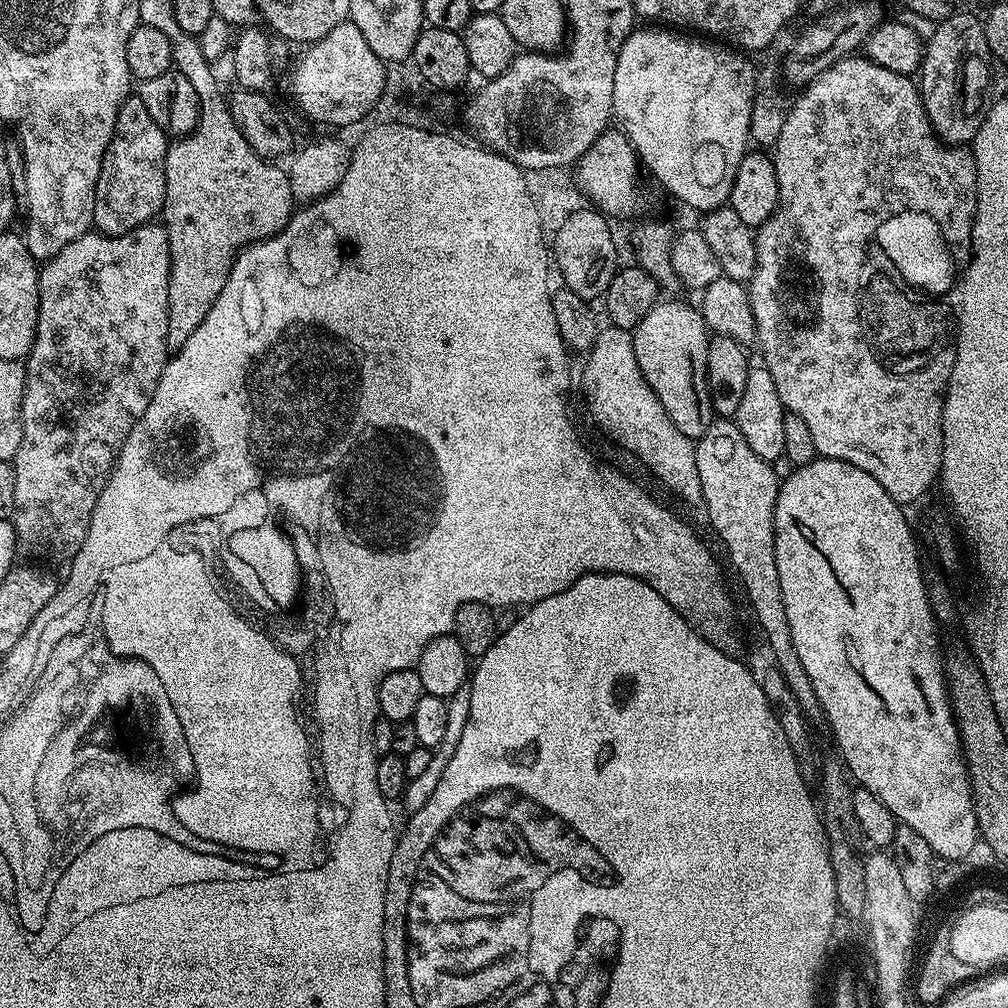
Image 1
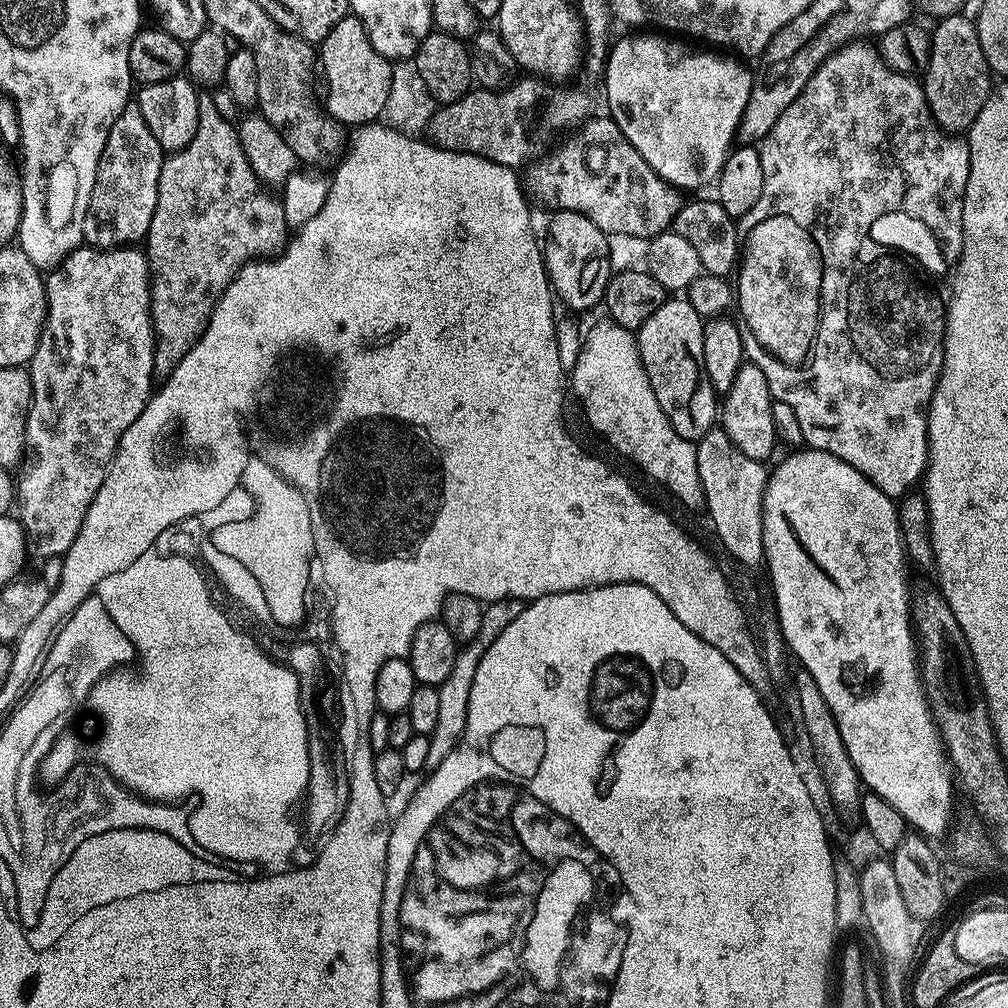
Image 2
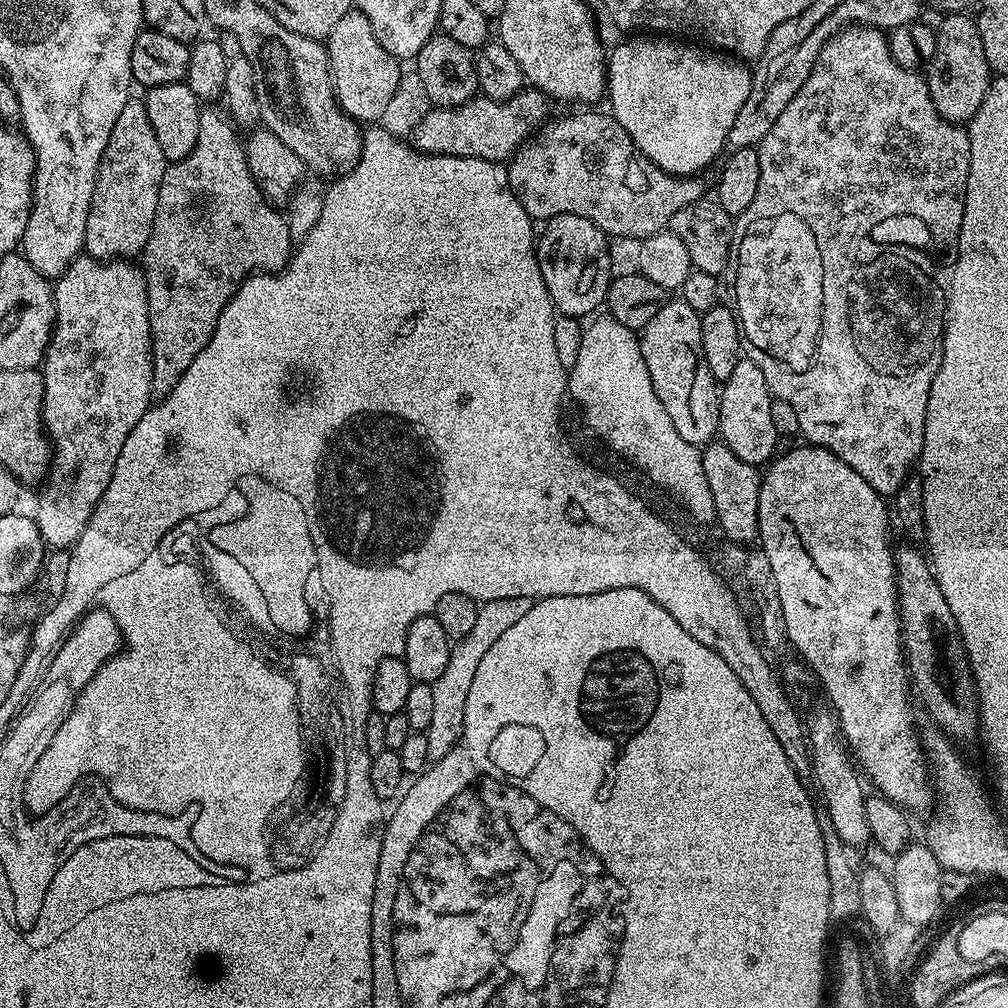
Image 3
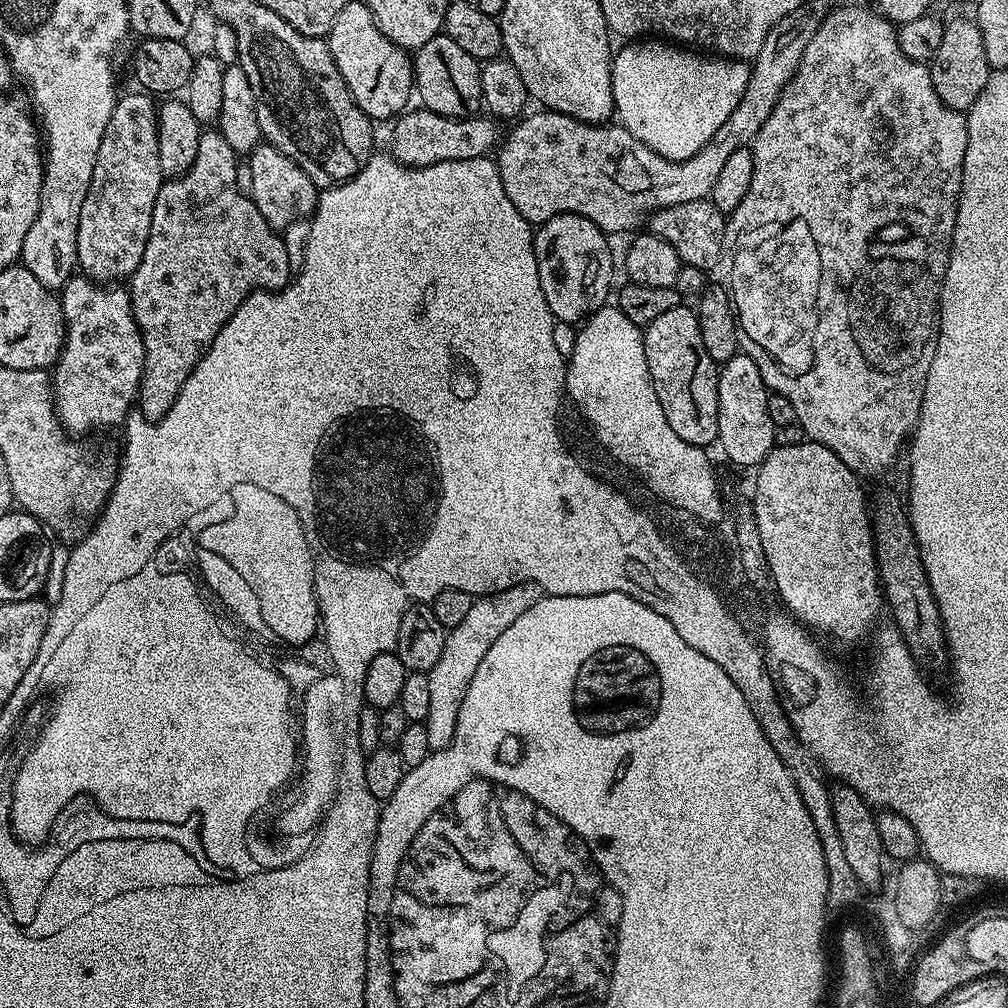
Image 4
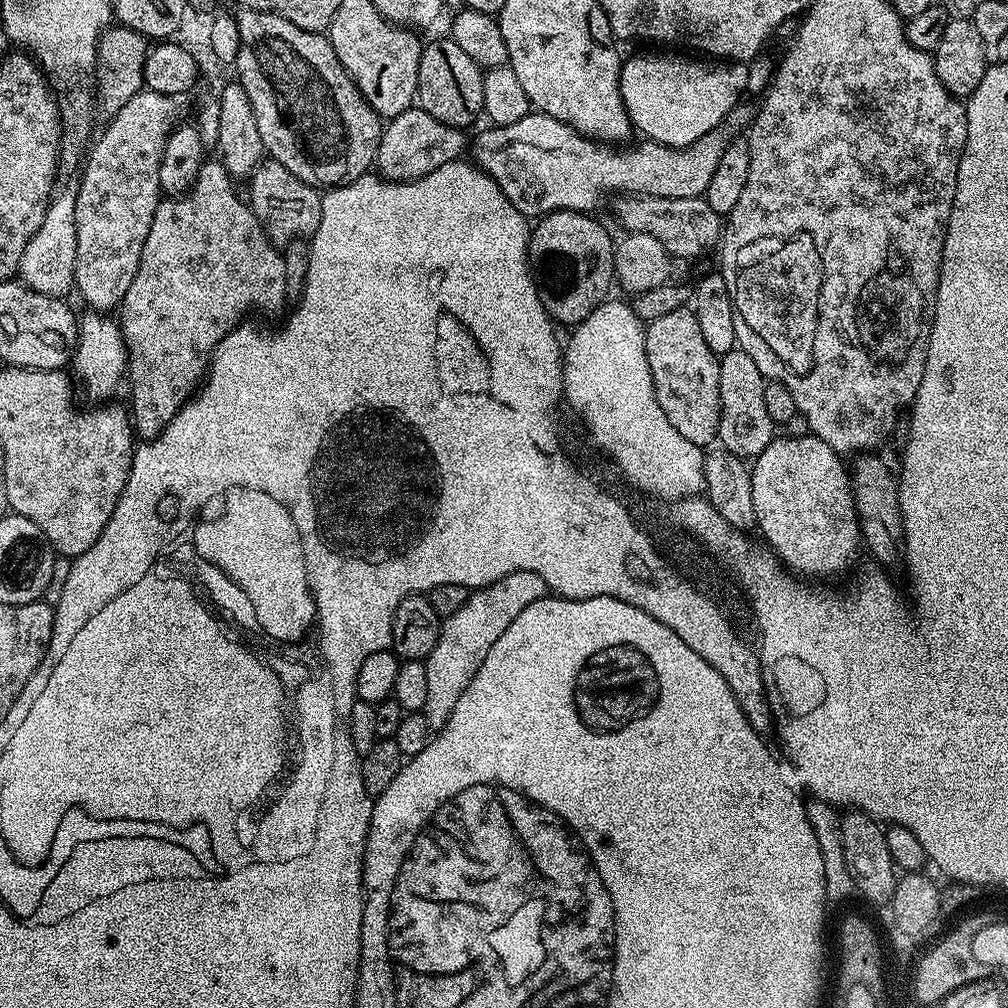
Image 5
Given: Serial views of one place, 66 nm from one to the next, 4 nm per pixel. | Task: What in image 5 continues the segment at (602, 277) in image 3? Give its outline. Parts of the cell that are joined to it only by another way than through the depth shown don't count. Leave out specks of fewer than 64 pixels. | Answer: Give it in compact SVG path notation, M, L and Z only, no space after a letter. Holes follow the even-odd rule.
M551 212L539 221L540 224L531 229L528 242L528 263L532 265L532 277L536 280L538 298L542 298L542 306L557 325L581 324L589 314L609 295L608 287L614 284L613 249L614 240L608 237L608 232L592 220L591 215L583 212Z

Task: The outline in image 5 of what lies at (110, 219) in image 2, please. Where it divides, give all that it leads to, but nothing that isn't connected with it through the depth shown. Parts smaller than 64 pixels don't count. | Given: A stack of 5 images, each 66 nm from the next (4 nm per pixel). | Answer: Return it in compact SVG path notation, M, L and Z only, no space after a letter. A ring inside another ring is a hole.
M142 90L111 113L104 133L86 152L78 179L80 189L74 218L78 230L78 258L74 266L74 288L89 309L105 314L119 309L142 258L154 210L162 199L158 166L166 138L176 127L177 101L171 96Z

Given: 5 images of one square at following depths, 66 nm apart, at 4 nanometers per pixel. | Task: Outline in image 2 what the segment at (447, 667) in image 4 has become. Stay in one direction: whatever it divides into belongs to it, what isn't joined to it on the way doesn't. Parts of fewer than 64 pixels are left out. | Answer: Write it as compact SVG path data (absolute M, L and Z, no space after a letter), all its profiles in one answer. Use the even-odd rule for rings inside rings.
M523 600L491 601L484 609L482 630L475 639L457 651L454 670L450 672L450 678L436 688L438 726L434 726L431 736L428 737L430 755L426 757L426 769L437 768L442 762L442 758L446 758L446 754L450 754L450 750L454 750L458 746L458 742L466 730L466 714L470 706L470 686L474 686L474 670L478 670L478 662L482 662L482 654L486 654L486 650L492 645L494 638L498 638L498 634L502 634L502 630L506 630L506 626L510 626L510 622L514 622L514 618L518 618L518 614L522 614L525 607L526 604Z

